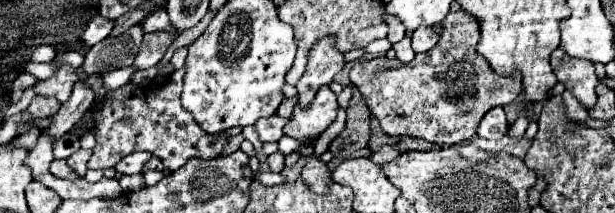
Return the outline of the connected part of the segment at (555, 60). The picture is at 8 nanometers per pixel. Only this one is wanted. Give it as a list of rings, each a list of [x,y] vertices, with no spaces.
[[[556,49],[550,57],[550,65],[558,81],[564,83],[564,87],[584,105],[584,109],[596,105],[598,77],[590,61],[568,57],[566,53],[562,53],[562,49]]]

